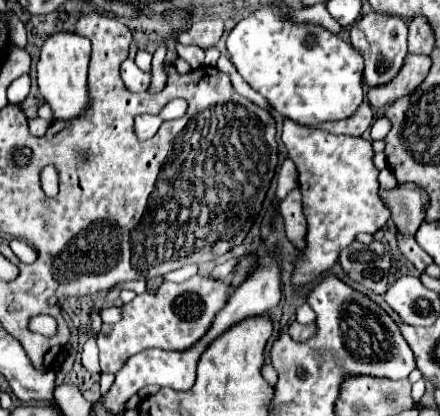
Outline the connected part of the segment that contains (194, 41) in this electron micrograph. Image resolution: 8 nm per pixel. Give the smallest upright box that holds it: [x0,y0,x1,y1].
[177,20,223,49]

